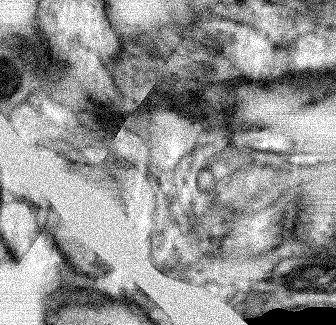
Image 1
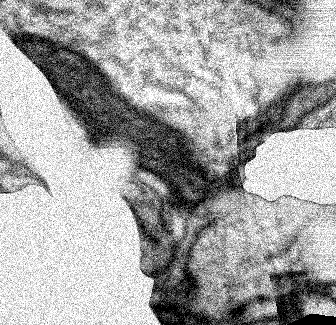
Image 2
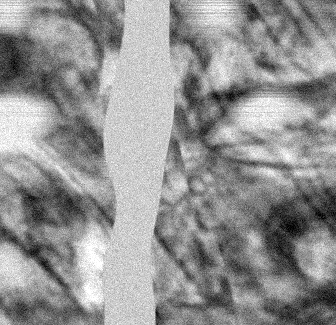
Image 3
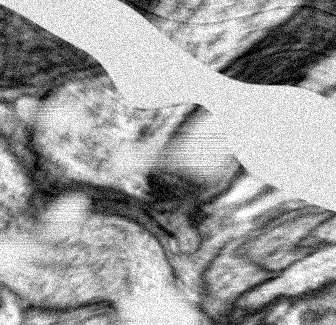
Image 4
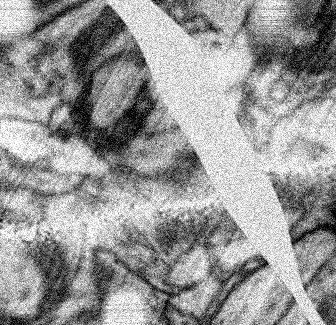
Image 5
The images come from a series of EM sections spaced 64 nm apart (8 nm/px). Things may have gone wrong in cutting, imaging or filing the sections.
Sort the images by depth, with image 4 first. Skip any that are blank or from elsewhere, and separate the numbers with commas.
4, 2, 1, 3, 5

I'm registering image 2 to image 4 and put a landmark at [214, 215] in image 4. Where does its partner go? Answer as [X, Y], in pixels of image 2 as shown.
[134, 181]

